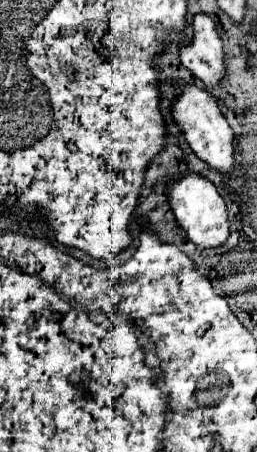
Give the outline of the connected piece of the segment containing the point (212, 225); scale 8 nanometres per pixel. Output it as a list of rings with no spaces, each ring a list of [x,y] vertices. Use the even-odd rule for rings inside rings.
[[[186,173],[182,179],[168,183],[166,195],[168,195],[168,201],[172,205],[178,225],[186,231],[186,235],[192,243],[196,243],[198,247],[204,247],[204,249],[214,249],[214,247],[222,247],[228,241],[230,221],[228,221],[228,213],[226,213],[228,211],[226,203],[218,195],[216,187],[206,177]]]

